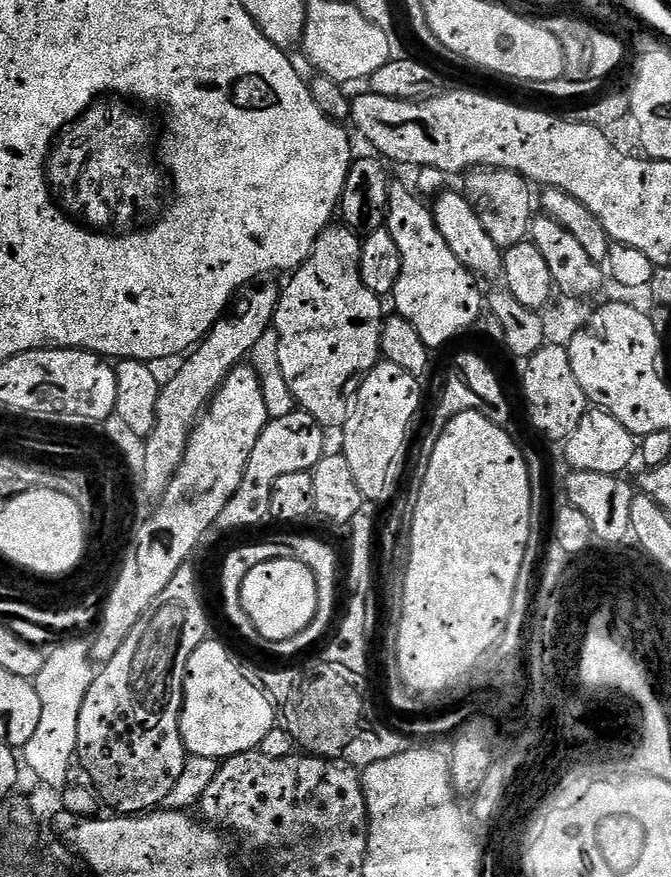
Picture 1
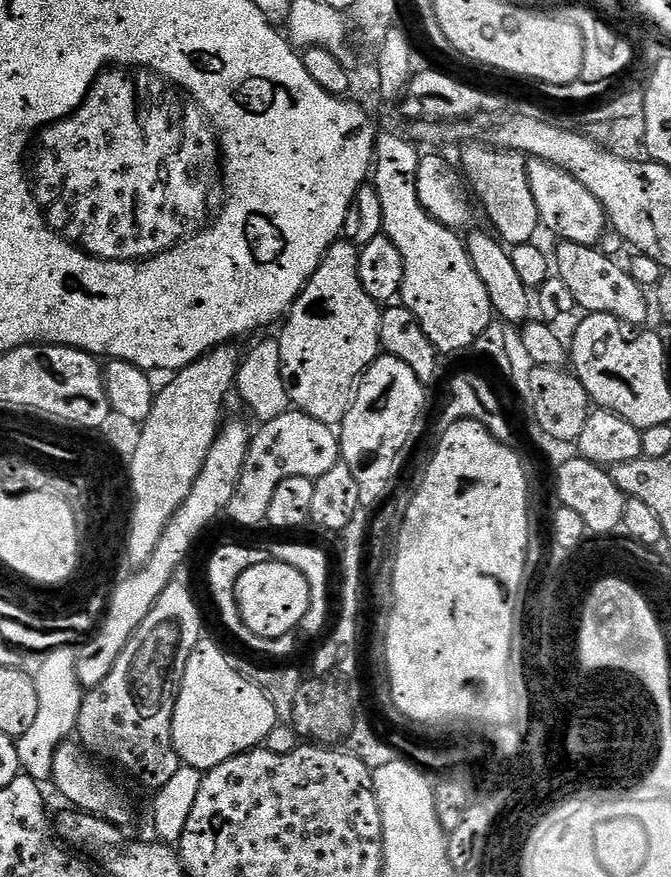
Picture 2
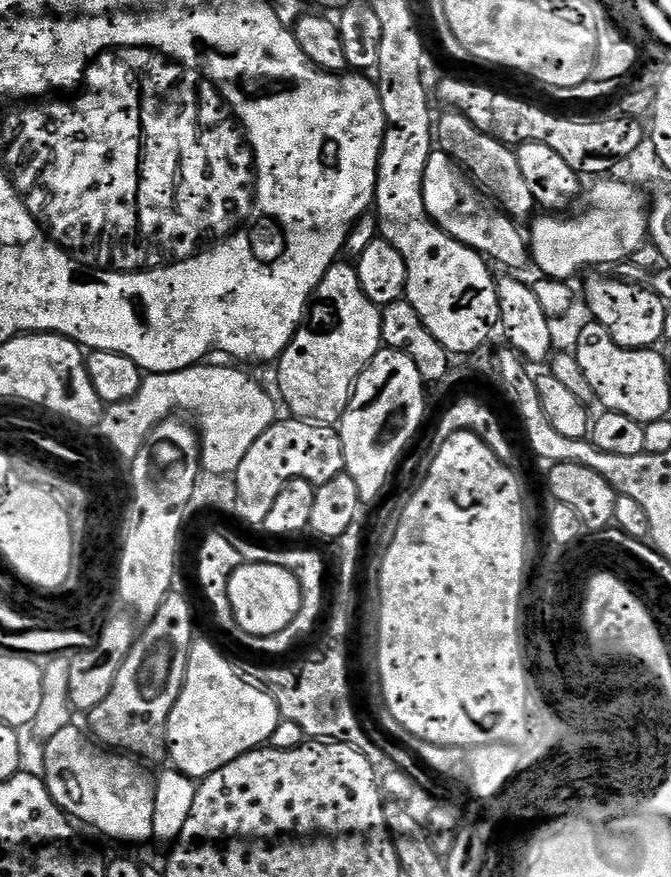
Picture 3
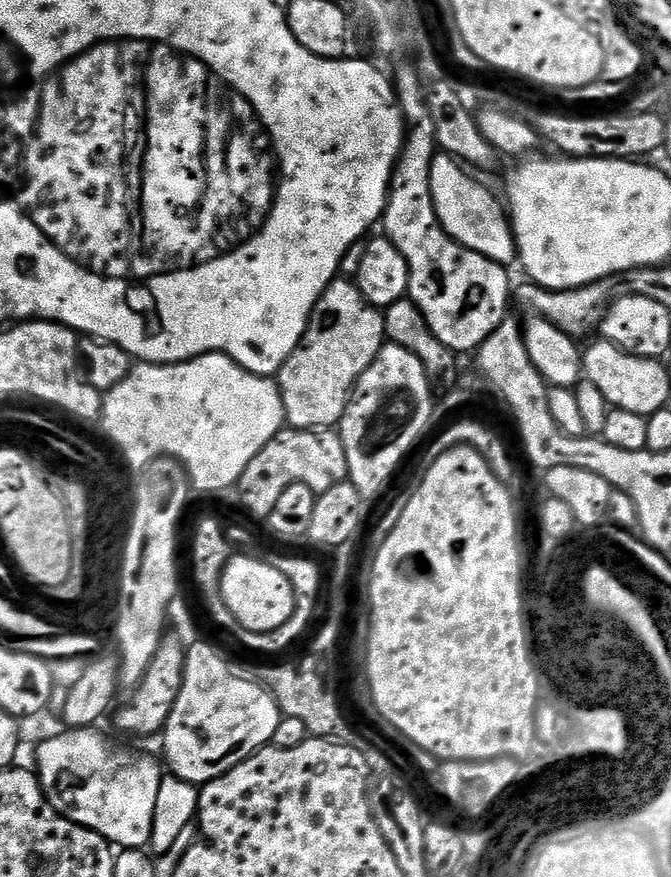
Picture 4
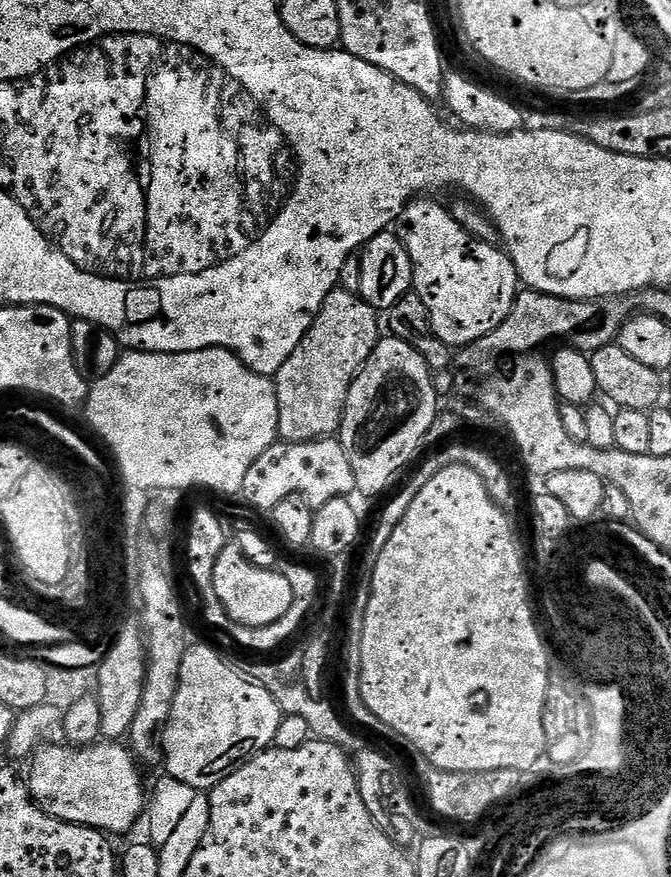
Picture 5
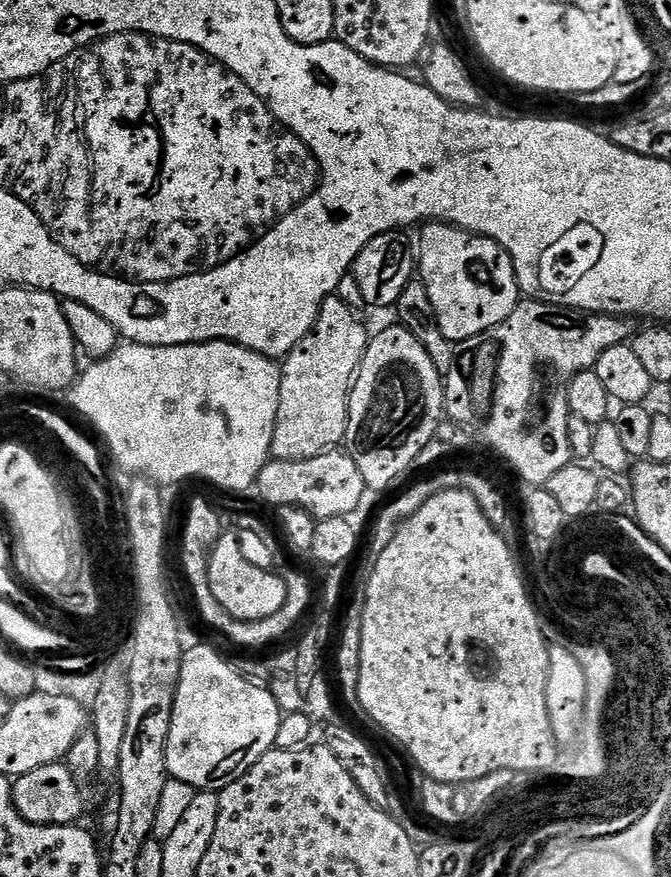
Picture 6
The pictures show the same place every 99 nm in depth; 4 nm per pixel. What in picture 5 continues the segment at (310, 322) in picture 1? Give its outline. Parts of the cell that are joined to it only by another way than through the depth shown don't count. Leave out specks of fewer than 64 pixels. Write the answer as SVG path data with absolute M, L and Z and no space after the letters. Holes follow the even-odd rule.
M342 287L322 302L310 330L274 377L281 441L322 440L339 433L350 386L382 338L382 320L376 316L377 309Z

